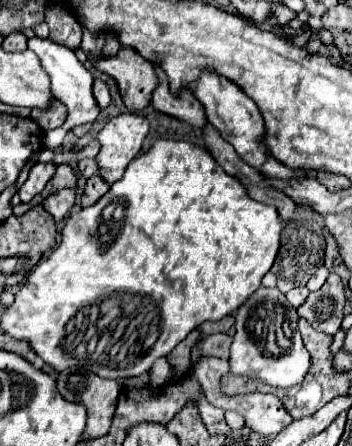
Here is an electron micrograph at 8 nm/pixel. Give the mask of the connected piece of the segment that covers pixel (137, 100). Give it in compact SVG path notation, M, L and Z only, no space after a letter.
M121 48L115 58L99 58L93 64L117 82L129 112L139 112L151 104L151 96L159 86L157 72L135 50Z

